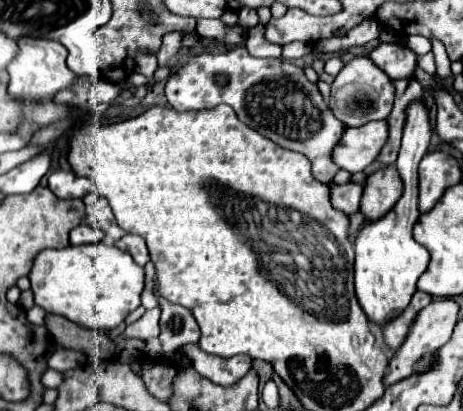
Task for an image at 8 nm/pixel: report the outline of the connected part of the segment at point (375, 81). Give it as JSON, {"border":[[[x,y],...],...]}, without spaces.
{"border":[[[366,55],[354,57],[352,61],[348,61],[342,67],[342,71],[336,75],[336,79],[332,83],[330,109],[348,127],[360,127],[368,121],[386,119],[390,115],[392,103],[394,103],[394,91],[396,91],[396,87],[390,81],[390,77],[382,69],[378,69],[370,57],[366,57]]]}

